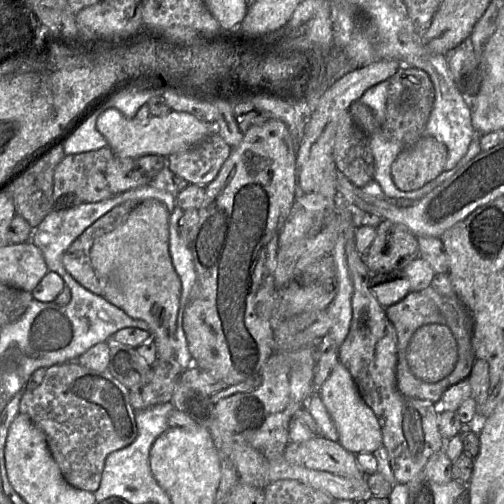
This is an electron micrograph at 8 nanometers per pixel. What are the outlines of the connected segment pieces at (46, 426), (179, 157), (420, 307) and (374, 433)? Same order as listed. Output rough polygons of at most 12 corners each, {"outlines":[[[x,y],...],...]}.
{"outlines":[[[76,361],[19,412],[67,483],[93,493],[138,433],[129,388]],[[214,130],[168,157],[175,176],[206,188],[232,148]],[[431,287],[385,308],[397,387],[437,403],[477,360],[473,319]],[[340,361],[319,394],[338,442],[355,455],[383,446],[376,415]]]}

